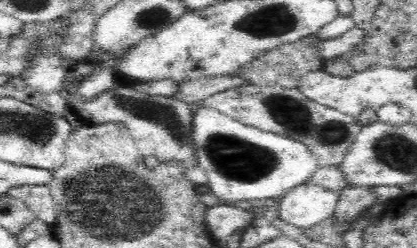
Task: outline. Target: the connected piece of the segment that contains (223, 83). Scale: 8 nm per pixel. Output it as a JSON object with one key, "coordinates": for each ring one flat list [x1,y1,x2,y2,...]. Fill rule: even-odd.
{"coordinates":[[239,75,201,79,196,82,185,82,179,85,180,92,175,97,197,106,200,101,216,93,223,93,228,89,245,87,249,84,253,83,250,83,246,77]]}

